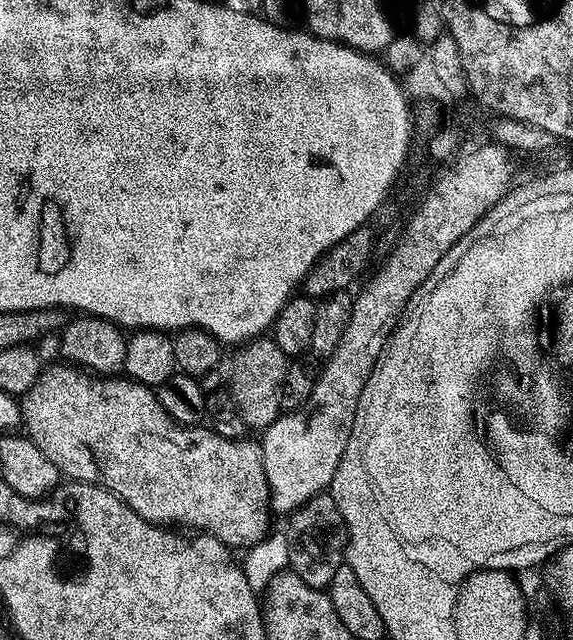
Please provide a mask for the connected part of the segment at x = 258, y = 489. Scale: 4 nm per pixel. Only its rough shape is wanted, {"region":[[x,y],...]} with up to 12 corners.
{"region":[[50,365],[25,434],[149,523],[247,549],[270,490],[250,437],[155,388]]}

